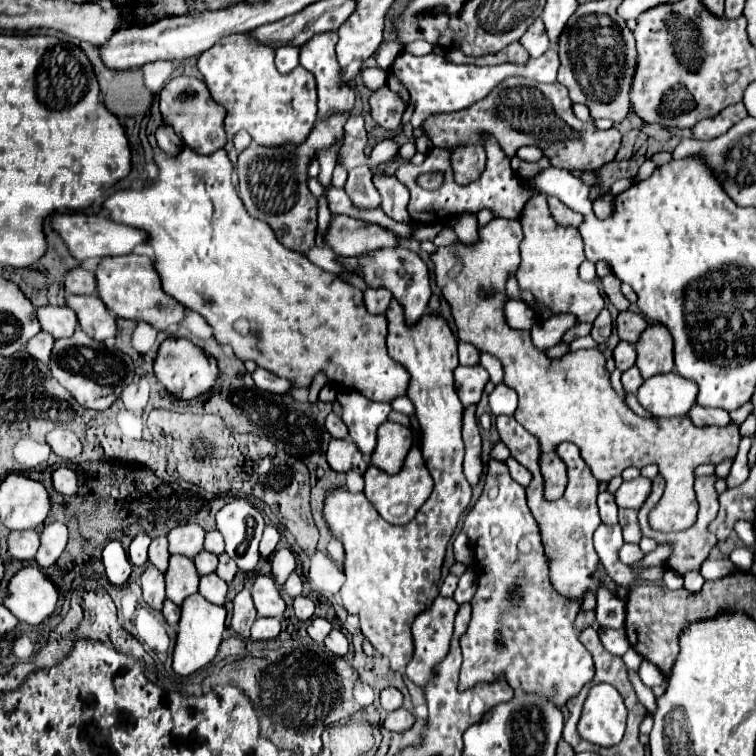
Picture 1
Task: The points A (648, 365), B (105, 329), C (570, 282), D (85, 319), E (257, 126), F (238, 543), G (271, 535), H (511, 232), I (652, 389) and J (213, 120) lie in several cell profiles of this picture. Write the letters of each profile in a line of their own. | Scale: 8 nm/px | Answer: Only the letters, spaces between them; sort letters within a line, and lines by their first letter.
A
B D
C
E
F
G
H
I
J

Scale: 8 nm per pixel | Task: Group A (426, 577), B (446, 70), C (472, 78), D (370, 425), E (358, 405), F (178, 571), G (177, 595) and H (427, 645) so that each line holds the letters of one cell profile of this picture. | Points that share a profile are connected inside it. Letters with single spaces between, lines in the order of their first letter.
A
B C
D E
F G
H

